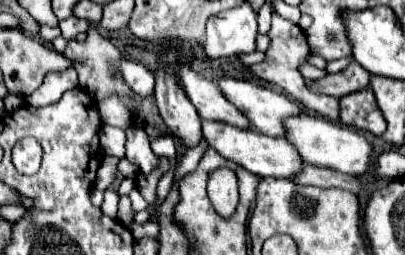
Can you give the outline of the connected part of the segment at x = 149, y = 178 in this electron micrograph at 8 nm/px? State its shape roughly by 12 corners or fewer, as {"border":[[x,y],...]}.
{"border":[[160,159],[160,169],[136,177],[140,195],[156,201],[156,185],[168,171],[168,159]]}

